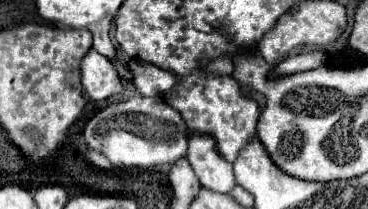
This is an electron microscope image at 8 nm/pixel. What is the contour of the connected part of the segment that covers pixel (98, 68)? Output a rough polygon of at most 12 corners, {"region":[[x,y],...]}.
{"region":[[93,48],[81,60],[81,84],[91,100],[121,90],[113,62]]}

